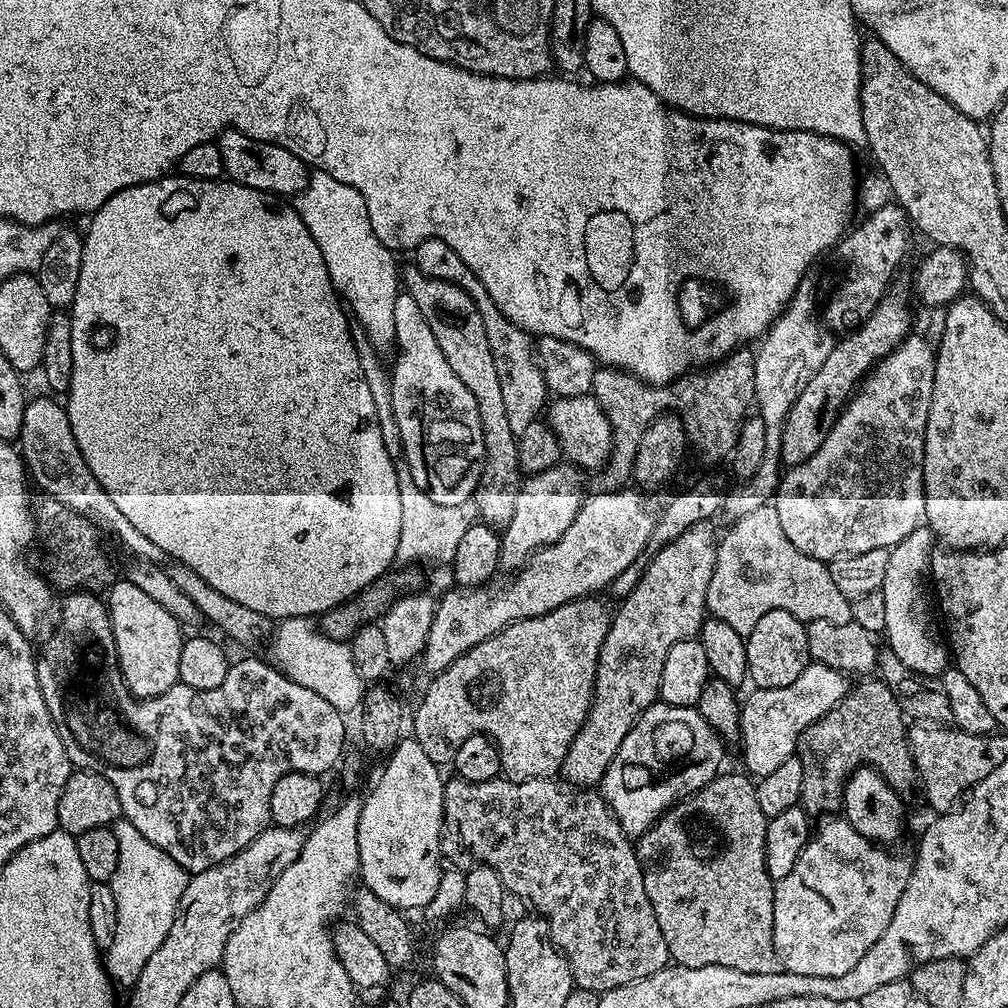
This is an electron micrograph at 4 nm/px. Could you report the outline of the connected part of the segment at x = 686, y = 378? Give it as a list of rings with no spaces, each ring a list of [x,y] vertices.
[[[751,347],[737,348],[723,360],[703,370],[689,371],[669,384],[647,384],[620,368],[597,367],[590,394],[598,406],[602,406],[612,431],[612,453],[599,473],[599,487],[619,490],[629,483],[638,441],[642,439],[646,426],[650,426],[650,422],[654,422],[654,418],[662,412],[675,412],[680,417],[691,451],[693,448],[700,452],[706,463],[716,464],[723,456],[725,459],[736,444],[740,426],[749,415],[756,398],[755,361]]]

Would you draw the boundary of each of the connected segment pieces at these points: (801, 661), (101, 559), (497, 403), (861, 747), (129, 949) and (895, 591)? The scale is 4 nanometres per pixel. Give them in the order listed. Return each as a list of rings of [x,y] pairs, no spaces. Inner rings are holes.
[[[770,610],[770,614],[762,614],[762,618],[758,618],[758,626],[754,626],[745,639],[745,648],[747,679],[754,682],[756,688],[790,686],[790,682],[794,682],[794,678],[798,678],[810,663],[805,621],[794,618],[790,610]]]
[[[47,494],[41,495],[34,515],[39,535],[44,540],[44,548],[52,555],[52,576],[50,580],[57,589],[74,590],[79,586],[113,583],[112,560],[100,541],[101,531],[87,516],[79,516],[70,506],[58,502],[58,498]],[[60,587],[60,588],[59,588]]]
[[[408,266],[405,272],[403,269],[402,288],[407,296],[418,302],[418,310],[422,310],[422,318],[426,318],[426,326],[430,326],[430,331],[434,333],[450,370],[458,374],[462,386],[466,386],[466,390],[474,394],[474,402],[478,402],[478,418],[482,418],[484,465],[478,478],[474,503],[479,523],[502,530],[510,526],[510,518],[514,518],[522,473],[516,446],[518,433],[510,430],[510,418],[506,415],[502,398],[502,382],[498,378],[498,366],[494,366],[494,354],[490,354],[490,338],[486,338],[482,314],[478,314],[478,306],[466,290],[445,280],[430,278],[414,266]]]
[[[880,678],[853,687],[818,722],[806,726],[796,743],[796,754],[802,762],[800,804],[809,817],[836,814],[844,803],[844,783],[858,768],[876,769],[902,798],[917,791],[916,763],[910,754],[906,717],[889,686]]]
[[[117,820],[111,829],[118,846],[118,870],[114,870],[110,881],[117,903],[117,929],[114,930],[114,942],[110,943],[102,959],[109,977],[117,985],[128,988],[138,982],[138,974],[142,966],[150,962],[154,950],[166,942],[166,934],[170,934],[170,926],[174,926],[178,902],[186,890],[190,873],[178,866],[166,850],[158,850],[158,846],[154,846],[154,842],[145,838],[128,820]]]
[[[921,526],[914,530],[914,534],[910,534],[910,538],[904,538],[902,542],[888,549],[890,562],[886,565],[886,578],[882,589],[886,598],[886,626],[883,635],[888,636],[887,647],[902,660],[903,665],[917,671],[918,674],[940,678],[950,667],[950,649],[942,639],[941,633],[940,636],[936,633],[936,624],[932,621],[932,608],[934,612],[934,604],[930,599],[930,573],[934,551],[932,543],[934,544],[932,529]]]

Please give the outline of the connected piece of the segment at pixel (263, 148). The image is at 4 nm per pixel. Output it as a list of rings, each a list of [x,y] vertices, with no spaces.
[[[236,128],[224,129],[214,142],[218,146],[218,154],[222,154],[224,176],[236,184],[250,186],[259,192],[271,192],[281,198],[295,197],[308,186],[309,165],[282,146],[250,138]]]

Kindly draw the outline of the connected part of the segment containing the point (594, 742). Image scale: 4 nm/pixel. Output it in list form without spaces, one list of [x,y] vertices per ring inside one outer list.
[[[705,522],[691,526],[681,537],[675,538],[669,545],[662,546],[657,552],[651,553],[652,561],[643,565],[641,580],[634,587],[632,593],[619,601],[620,609],[615,609],[614,615],[611,617],[608,625],[608,633],[600,647],[600,656],[598,657],[598,666],[596,667],[596,685],[594,686],[594,694],[592,695],[592,705],[588,711],[588,716],[584,719],[584,725],[578,730],[578,734],[574,738],[574,742],[570,742],[570,750],[566,750],[566,758],[562,769],[562,776],[567,783],[575,784],[577,788],[592,788],[599,785],[604,779],[606,770],[610,766],[610,762],[614,762],[614,754],[618,754],[618,746],[622,746],[622,741],[626,739],[626,734],[630,734],[630,730],[634,726],[634,722],[638,722],[638,718],[650,707],[651,704],[660,700],[660,683],[662,682],[662,665],[666,663],[666,654],[670,654],[670,646],[674,646],[674,642],[679,640],[691,640],[699,633],[706,619],[706,590],[710,590],[710,578],[714,578],[714,566],[716,565],[716,545],[718,543],[717,533],[712,533],[712,524]]]

